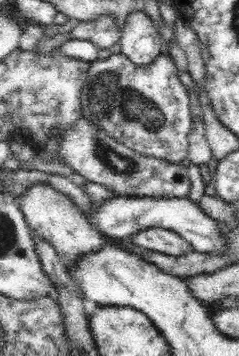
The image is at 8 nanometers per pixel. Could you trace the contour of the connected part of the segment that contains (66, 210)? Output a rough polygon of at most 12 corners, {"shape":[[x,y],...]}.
{"shape":[[29,184],[18,204],[67,263],[106,238],[65,192]]}

